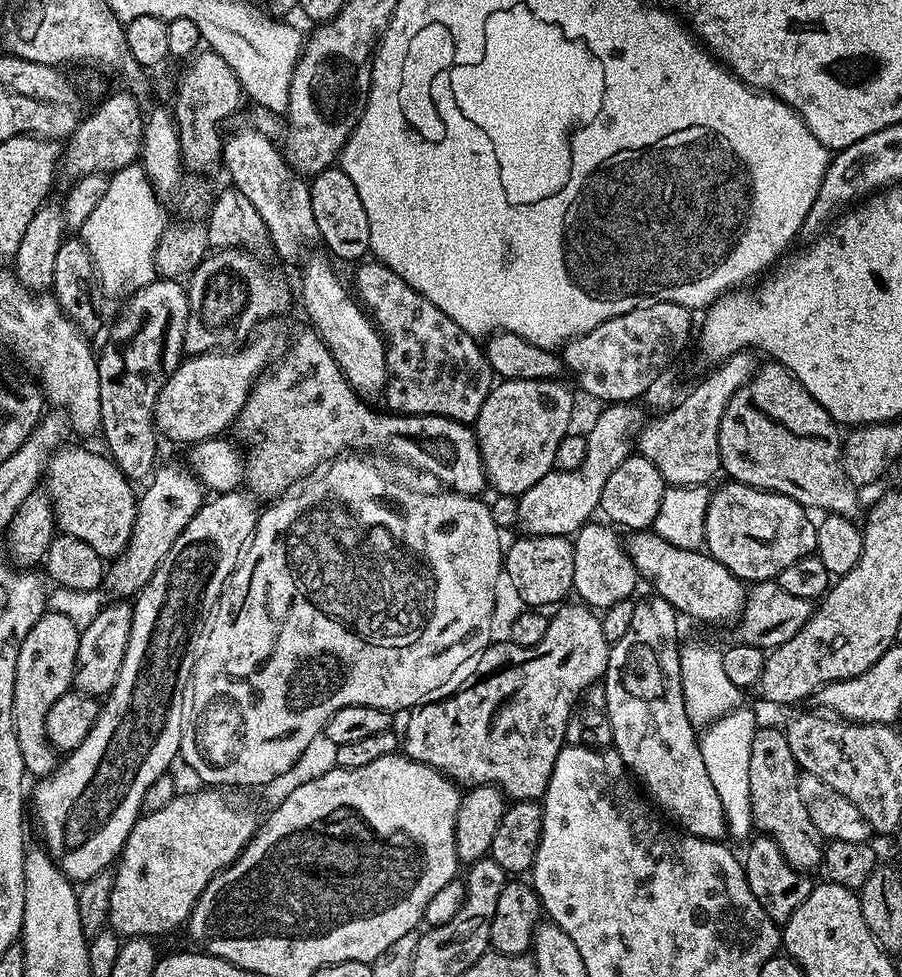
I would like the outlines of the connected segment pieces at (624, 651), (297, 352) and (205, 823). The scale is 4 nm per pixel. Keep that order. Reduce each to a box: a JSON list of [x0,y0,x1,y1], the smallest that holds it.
[[602,594,728,841],[234,330,486,502],[108,786,262,938]]

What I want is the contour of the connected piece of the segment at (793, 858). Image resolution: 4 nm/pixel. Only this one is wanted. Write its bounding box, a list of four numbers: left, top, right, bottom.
[750,727,826,874]

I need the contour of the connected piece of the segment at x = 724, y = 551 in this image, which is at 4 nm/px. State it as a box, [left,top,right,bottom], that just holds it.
[704,480,817,584]

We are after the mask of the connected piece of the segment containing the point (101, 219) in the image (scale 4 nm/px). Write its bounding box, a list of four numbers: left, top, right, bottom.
[78,163,166,297]

